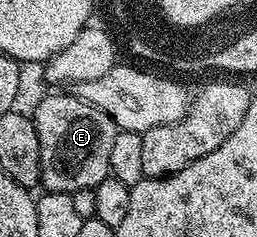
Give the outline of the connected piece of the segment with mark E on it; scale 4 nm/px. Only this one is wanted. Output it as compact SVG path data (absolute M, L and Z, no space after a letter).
M72 92L48 94L37 104L34 121L40 149L40 186L45 191L53 190L72 195L79 190L95 190L103 178L109 177L110 148L114 144L118 127L110 120L110 116L106 116L106 112L94 108L86 100L77 98Z

